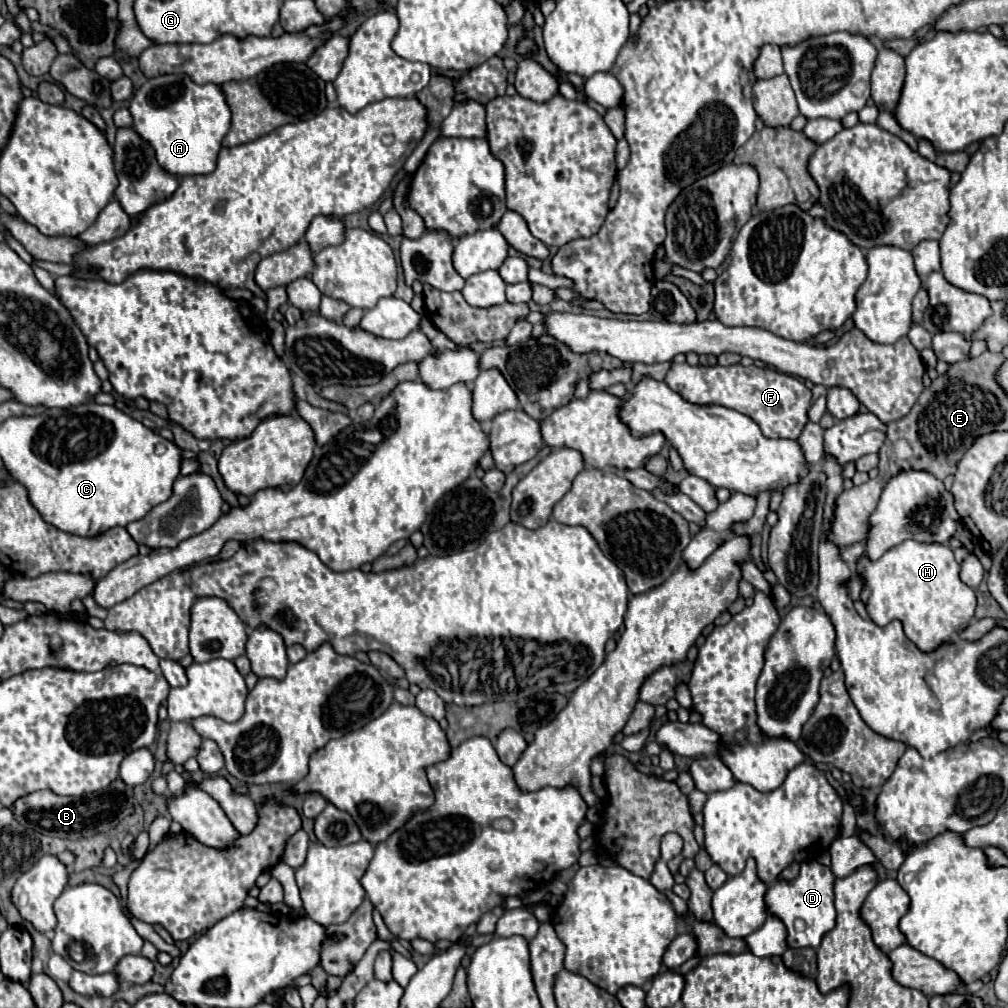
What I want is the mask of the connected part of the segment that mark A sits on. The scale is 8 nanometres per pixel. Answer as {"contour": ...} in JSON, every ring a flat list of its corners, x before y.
{"contour":[[187,74,149,78,131,98,129,112,141,138,155,146,159,164,175,176,209,174,217,166,221,142,231,126,231,110,219,84,195,84]]}

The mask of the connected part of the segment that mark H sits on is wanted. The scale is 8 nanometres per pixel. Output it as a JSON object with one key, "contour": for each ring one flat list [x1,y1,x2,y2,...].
{"contour":[[907,540,889,548,879,560,861,556,855,564,863,578,861,602,869,618,877,626,887,626,891,620,901,620,905,634,919,650,935,650,943,642,951,642,955,630,963,630,975,614,975,592,959,578,959,564,947,544]]}

